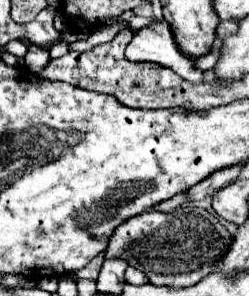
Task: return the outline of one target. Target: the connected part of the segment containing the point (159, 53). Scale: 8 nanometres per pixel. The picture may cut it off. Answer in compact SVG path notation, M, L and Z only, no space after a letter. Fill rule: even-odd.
M155 20L149 26L137 30L125 50L125 58L131 62L153 62L171 68L185 80L203 82L203 72L195 70L193 60L179 52L165 22Z

